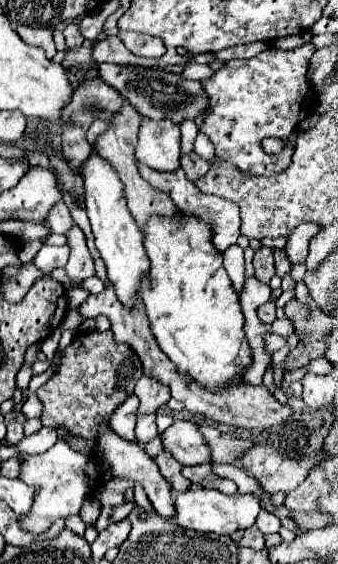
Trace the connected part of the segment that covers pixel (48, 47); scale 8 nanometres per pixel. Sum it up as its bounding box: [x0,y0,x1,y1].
[16,26,56,58]

